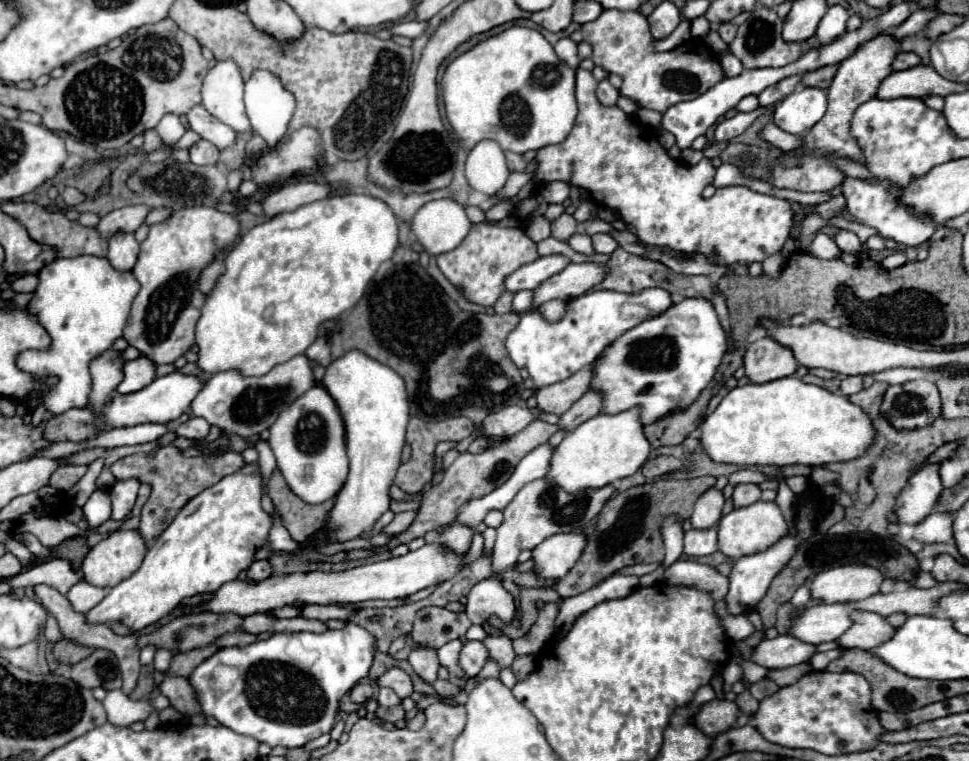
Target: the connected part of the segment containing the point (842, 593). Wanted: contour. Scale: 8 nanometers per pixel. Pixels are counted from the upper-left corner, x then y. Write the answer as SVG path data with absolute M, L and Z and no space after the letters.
M845 564L819 572L807 586L817 602L857 602L879 592L883 574L867 564Z

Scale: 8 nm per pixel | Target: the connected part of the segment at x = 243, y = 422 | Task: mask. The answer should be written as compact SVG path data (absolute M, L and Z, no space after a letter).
M297 354L283 364L275 364L265 376L259 378L243 376L239 370L217 372L193 400L191 414L203 416L209 424L215 424L225 432L237 432L239 436L249 438L269 428L273 420L277 420L279 412L297 400L297 396L305 394L313 384L313 370L305 354Z

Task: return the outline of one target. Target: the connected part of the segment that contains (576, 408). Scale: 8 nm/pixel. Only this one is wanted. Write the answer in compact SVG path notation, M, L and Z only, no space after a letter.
M591 388L585 396L581 396L581 400L577 400L559 420L559 428L565 430L573 430L577 428L577 424L593 418L595 414L599 414L603 408L603 392Z

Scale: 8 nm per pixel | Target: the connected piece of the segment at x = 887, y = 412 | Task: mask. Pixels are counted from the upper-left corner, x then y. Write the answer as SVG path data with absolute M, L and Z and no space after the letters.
M909 380L901 386L889 386L881 414L897 430L915 430L933 424L941 416L941 398L935 382Z

